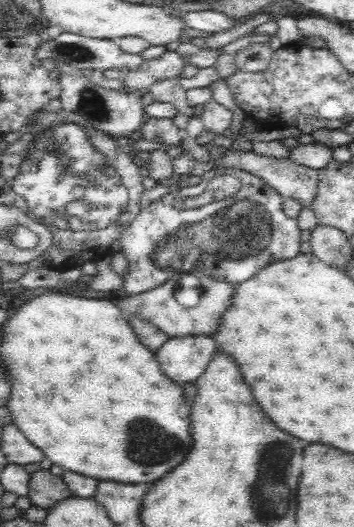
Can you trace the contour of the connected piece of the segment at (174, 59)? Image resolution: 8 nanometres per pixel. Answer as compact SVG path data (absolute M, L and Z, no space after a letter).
M165 51L157 58L143 61L120 76L123 86L127 91L136 93L148 92L150 86L156 81L177 77L184 67L184 60L175 51Z

